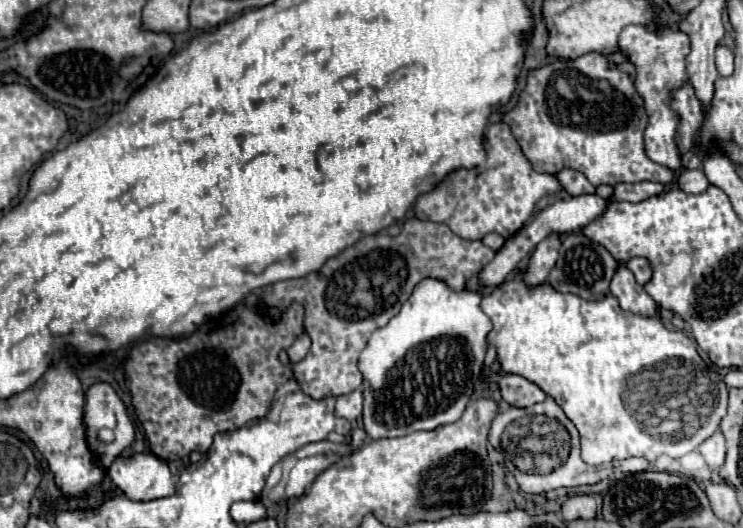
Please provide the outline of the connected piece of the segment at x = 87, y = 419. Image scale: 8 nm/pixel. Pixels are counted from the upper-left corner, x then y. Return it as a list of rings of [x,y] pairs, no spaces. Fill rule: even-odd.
[[[96,383],[96,385],[92,385],[88,389],[88,393],[85,393],[84,425],[86,425],[88,447],[98,457],[98,465],[104,467],[104,469],[108,469],[112,465],[112,461],[116,457],[120,457],[134,441],[134,425],[132,425],[132,421],[130,421],[130,417],[126,413],[126,407],[120,401],[120,397],[116,395],[116,391],[110,385],[106,385],[106,383]],[[104,427],[112,429],[114,435],[116,435],[116,439],[112,443],[108,443],[108,445],[100,445],[98,439],[96,439],[96,433],[100,429],[104,429]]]

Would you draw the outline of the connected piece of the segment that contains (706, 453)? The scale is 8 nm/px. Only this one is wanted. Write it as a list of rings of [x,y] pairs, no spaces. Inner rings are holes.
[[[714,433],[710,439],[706,439],[700,445],[700,453],[706,459],[706,463],[714,469],[720,469],[724,465],[724,455],[726,455],[726,439],[720,433]]]

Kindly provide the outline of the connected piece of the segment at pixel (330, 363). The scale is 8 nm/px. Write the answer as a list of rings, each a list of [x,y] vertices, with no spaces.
[[[412,217],[404,221],[402,231],[396,237],[390,237],[386,233],[364,237],[352,247],[338,253],[336,257],[328,259],[320,271],[300,279],[286,279],[286,281],[268,285],[262,291],[262,301],[268,307],[286,307],[292,301],[304,305],[304,311],[306,311],[304,325],[306,325],[306,333],[312,339],[312,347],[306,359],[294,363],[294,379],[300,383],[302,391],[314,399],[322,399],[328,395],[338,397],[338,395],[356,391],[356,385],[358,389],[362,387],[362,375],[358,369],[360,351],[366,347],[368,337],[374,333],[374,329],[378,329],[380,325],[386,325],[400,311],[400,305],[410,297],[418,281],[426,277],[436,277],[436,279],[444,279],[452,289],[464,289],[470,283],[470,279],[476,277],[494,259],[494,255],[496,253],[490,247],[486,247],[482,241],[460,239],[444,223],[420,221]]]

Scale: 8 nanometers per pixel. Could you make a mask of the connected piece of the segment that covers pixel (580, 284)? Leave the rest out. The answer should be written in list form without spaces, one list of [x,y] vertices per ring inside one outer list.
[[[570,233],[562,241],[560,257],[548,275],[548,283],[560,293],[574,293],[588,301],[600,301],[606,295],[610,295],[608,287],[610,287],[610,281],[616,275],[618,267],[620,267],[620,263],[602,245],[590,241],[588,237],[584,237],[580,233]]]

